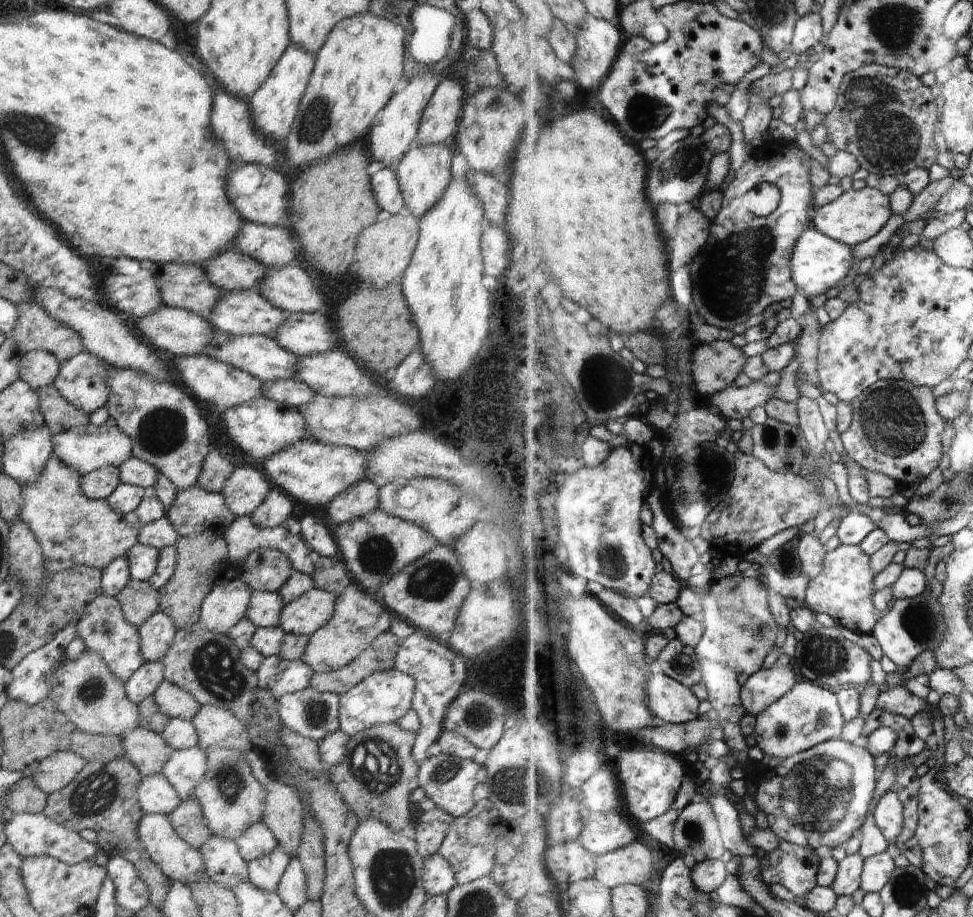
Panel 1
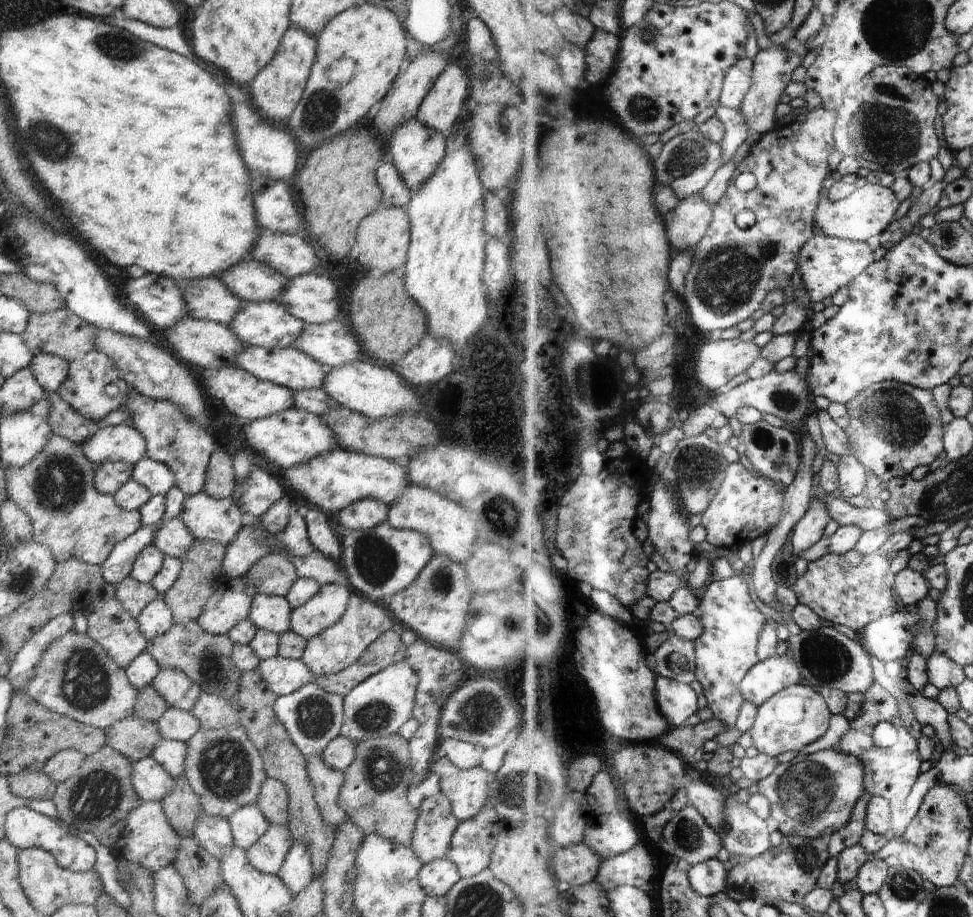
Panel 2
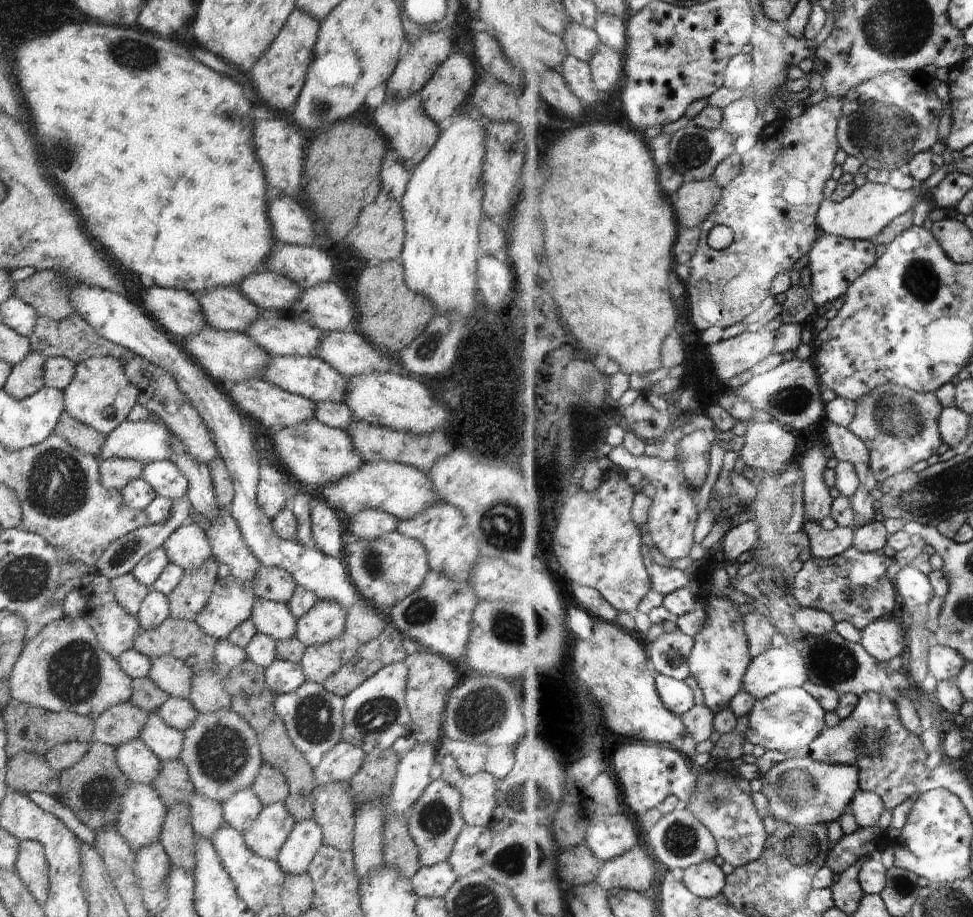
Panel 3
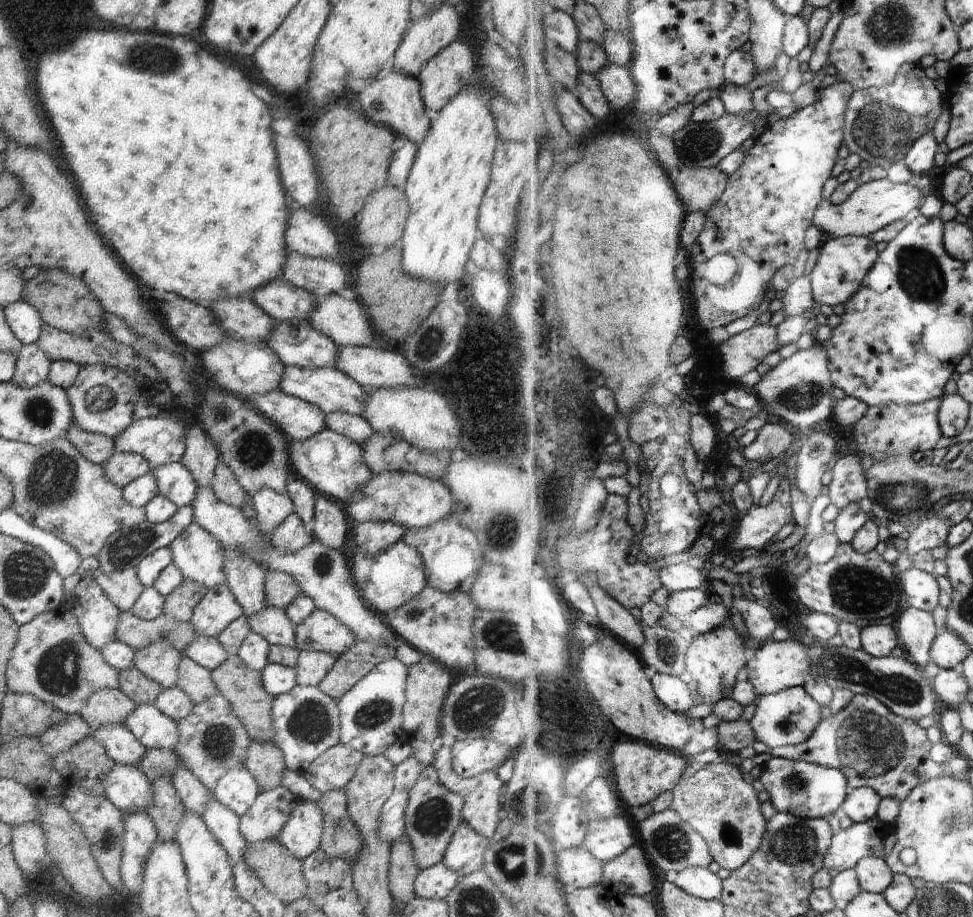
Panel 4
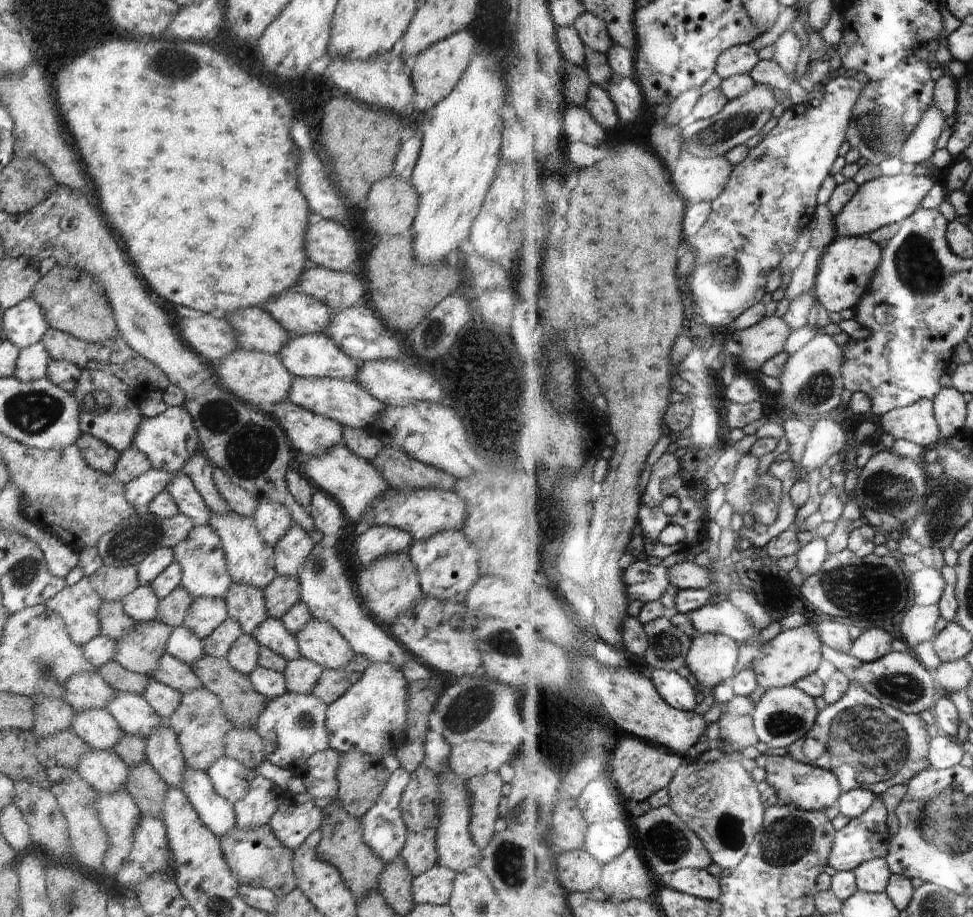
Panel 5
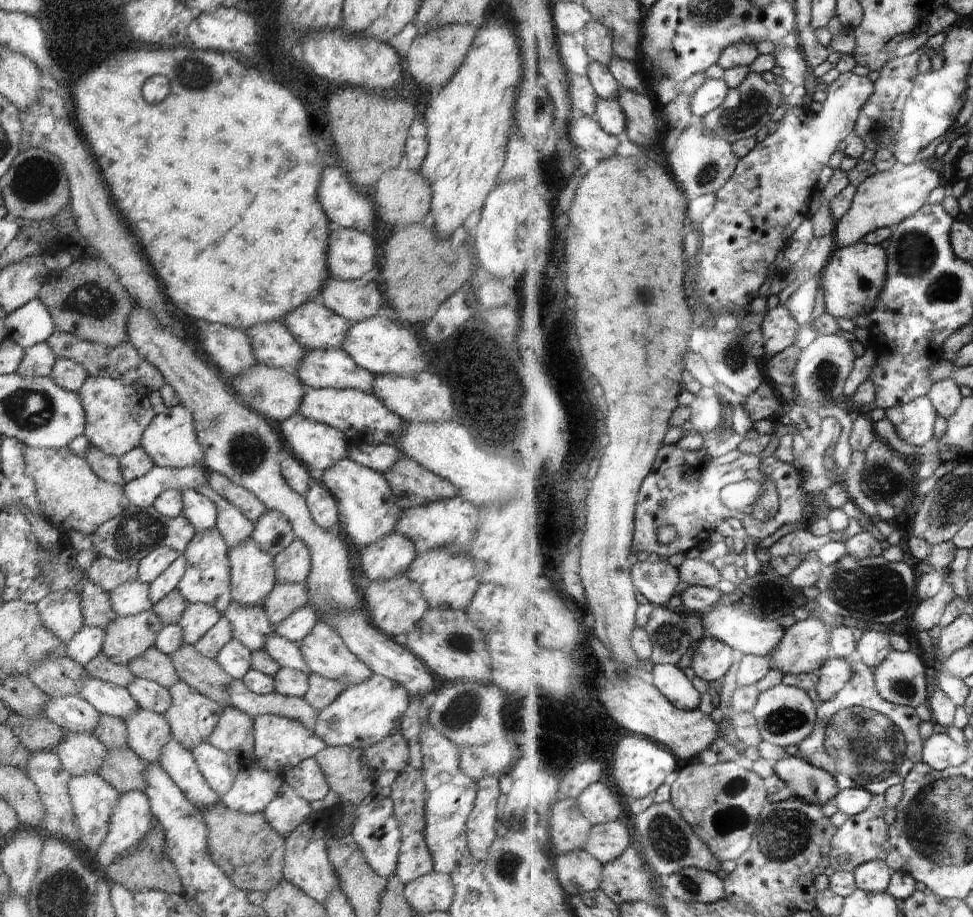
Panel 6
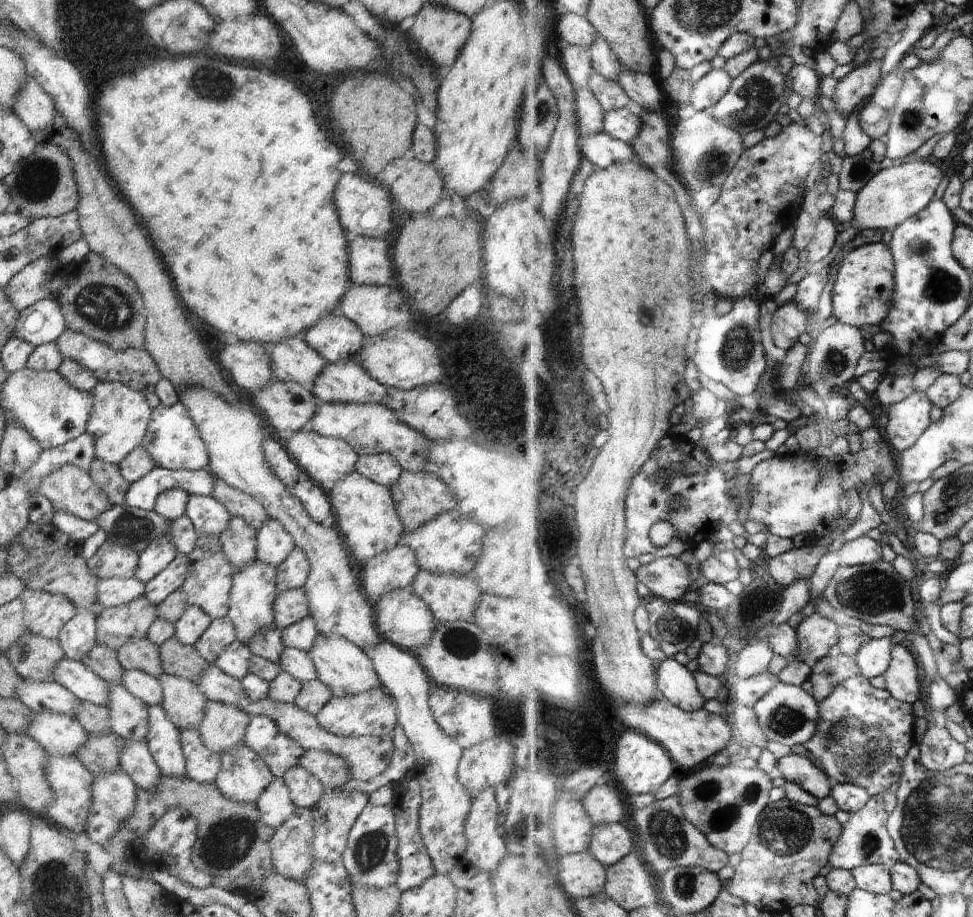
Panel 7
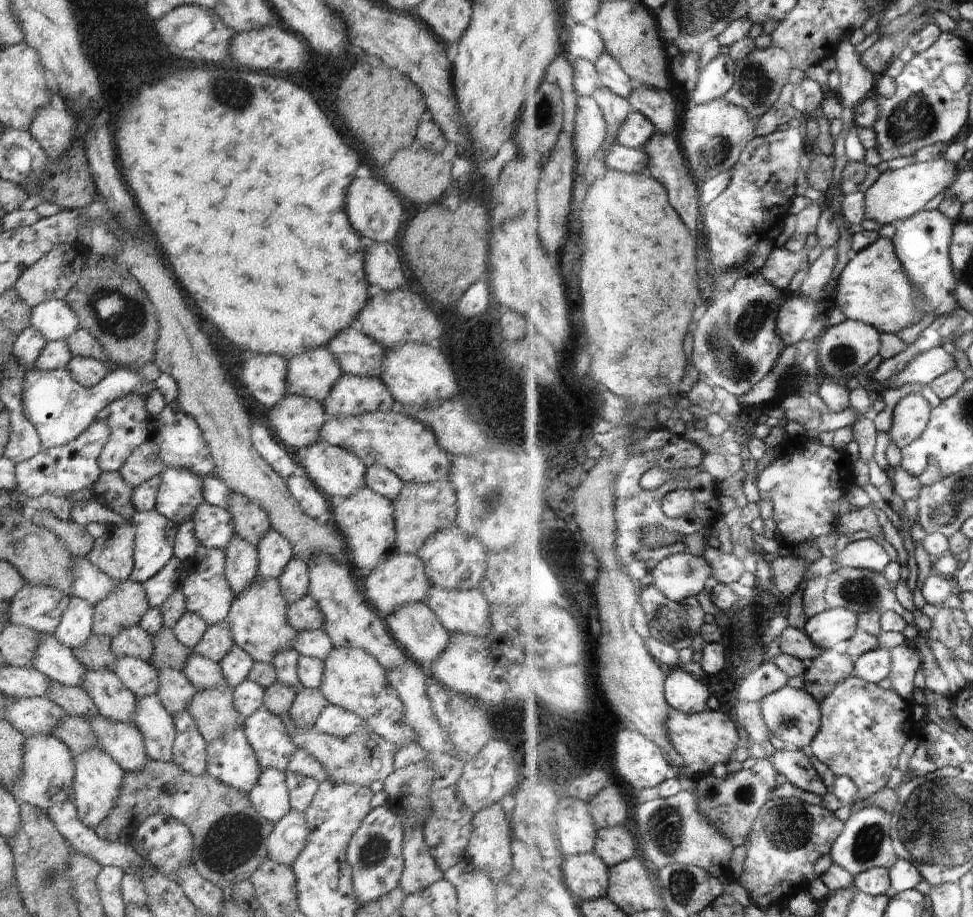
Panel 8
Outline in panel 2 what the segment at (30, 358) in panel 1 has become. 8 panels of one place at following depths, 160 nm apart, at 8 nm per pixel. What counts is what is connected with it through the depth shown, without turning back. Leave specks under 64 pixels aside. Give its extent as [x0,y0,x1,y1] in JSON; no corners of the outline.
[29,354,69,394]

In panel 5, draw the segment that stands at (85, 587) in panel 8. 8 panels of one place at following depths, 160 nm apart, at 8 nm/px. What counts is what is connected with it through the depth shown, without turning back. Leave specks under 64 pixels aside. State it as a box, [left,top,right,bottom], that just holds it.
[121,585,159,623]

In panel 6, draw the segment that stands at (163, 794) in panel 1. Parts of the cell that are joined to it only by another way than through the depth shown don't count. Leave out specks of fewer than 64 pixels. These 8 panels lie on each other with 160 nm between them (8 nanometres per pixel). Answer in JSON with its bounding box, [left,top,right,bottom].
[44,695,101,735]

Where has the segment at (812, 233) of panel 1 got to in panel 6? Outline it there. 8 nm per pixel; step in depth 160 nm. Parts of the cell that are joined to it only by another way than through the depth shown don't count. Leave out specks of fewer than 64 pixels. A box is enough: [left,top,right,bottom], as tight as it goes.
[824,240,890,318]

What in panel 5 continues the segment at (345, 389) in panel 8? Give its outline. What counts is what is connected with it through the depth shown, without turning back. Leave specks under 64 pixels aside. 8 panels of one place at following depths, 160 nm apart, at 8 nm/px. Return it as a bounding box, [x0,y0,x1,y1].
[278,333,360,381]

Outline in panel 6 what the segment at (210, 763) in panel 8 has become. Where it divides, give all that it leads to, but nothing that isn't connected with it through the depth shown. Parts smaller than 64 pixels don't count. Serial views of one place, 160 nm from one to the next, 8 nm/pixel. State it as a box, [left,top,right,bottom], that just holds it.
[221,766,283,814]

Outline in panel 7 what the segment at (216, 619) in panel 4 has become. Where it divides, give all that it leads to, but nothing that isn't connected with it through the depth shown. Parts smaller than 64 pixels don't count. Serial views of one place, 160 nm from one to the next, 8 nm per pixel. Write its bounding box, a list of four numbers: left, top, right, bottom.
[175,605,213,646]

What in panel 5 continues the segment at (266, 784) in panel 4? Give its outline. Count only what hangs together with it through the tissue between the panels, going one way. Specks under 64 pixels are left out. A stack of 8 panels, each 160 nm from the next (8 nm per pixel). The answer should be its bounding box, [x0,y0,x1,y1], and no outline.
[225,727,265,772]

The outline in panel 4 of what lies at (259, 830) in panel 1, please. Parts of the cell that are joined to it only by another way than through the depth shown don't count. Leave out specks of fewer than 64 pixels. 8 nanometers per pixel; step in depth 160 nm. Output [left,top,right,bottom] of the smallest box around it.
[212,766,261,817]

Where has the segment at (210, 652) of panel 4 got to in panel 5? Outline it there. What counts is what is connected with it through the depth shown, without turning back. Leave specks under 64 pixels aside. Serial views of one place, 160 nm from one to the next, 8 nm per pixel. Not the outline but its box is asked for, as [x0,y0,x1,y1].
[165,625,208,665]

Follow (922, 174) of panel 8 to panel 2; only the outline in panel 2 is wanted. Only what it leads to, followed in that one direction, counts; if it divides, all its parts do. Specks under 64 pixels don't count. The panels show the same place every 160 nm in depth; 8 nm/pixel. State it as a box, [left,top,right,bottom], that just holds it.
[817,182,902,242]

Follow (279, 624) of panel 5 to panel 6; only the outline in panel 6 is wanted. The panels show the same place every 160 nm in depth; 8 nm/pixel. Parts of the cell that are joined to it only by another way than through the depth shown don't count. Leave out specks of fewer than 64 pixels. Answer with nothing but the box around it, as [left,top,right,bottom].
[263,632,310,673]

